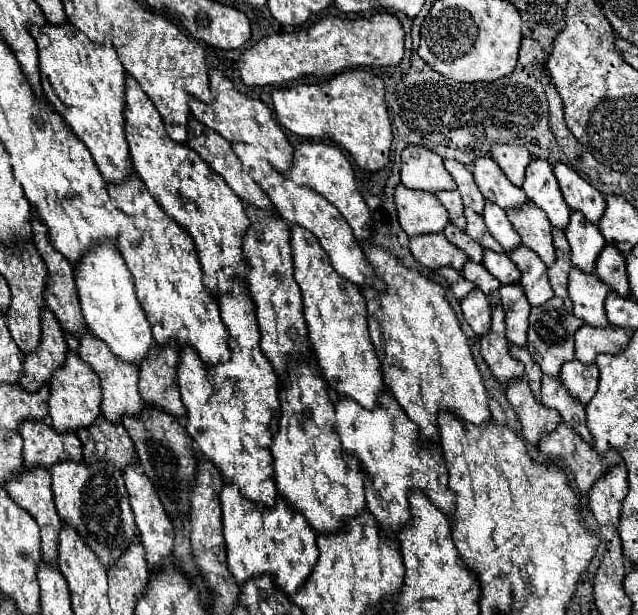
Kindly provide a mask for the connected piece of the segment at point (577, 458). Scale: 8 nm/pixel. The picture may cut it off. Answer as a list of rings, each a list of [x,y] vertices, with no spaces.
[[[561,423],[555,433],[543,435],[543,439],[539,439],[539,449],[547,459],[563,459],[567,463],[583,495],[589,493],[593,483],[607,469],[621,461],[621,455],[615,449],[611,449],[607,455],[599,455],[591,443],[575,435],[575,431],[571,431],[571,427],[565,423]]]

